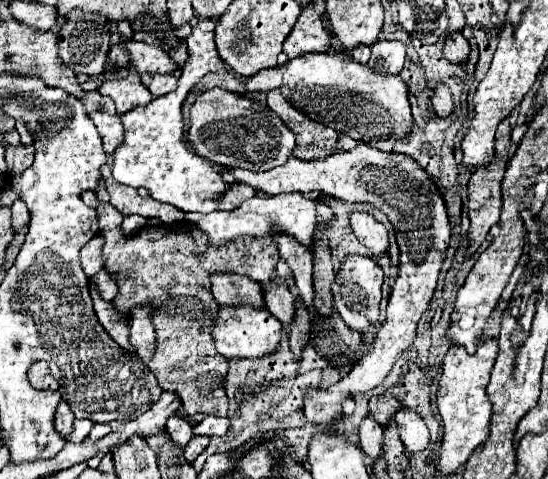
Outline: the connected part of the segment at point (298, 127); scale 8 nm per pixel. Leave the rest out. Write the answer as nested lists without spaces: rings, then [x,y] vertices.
[[[280,90],[268,92],[268,108],[272,108],[284,124],[296,134],[296,148],[294,156],[302,160],[320,160],[328,156],[328,152],[336,152],[338,134],[324,124],[314,122],[306,114],[298,112],[282,94]]]

